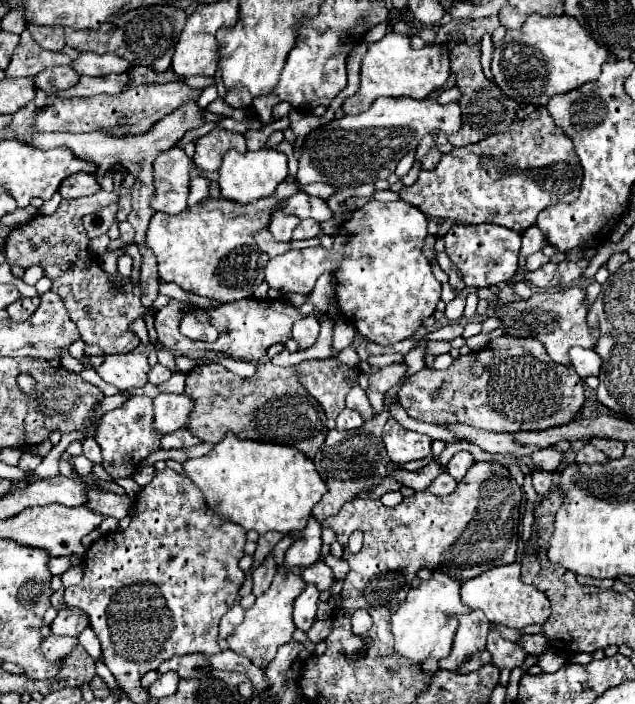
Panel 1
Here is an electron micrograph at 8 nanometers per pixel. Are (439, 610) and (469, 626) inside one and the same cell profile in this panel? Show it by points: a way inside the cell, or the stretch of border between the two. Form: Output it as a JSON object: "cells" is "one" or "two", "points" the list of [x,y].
{"cells":"two","points":[[439,660],[449,657],[450,653],[452,652],[454,637],[459,627],[458,620],[454,616],[464,615],[464,613],[470,613],[472,609]]}

